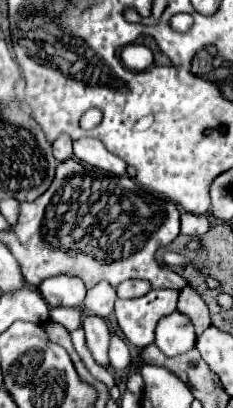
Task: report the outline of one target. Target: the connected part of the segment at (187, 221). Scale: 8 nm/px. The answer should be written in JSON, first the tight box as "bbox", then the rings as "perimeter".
{"bbox":[180,211,210,237],"perimeter":[[[184,211],[180,221],[182,221],[182,233],[188,237],[200,237],[210,229],[210,219],[206,215]]]}

